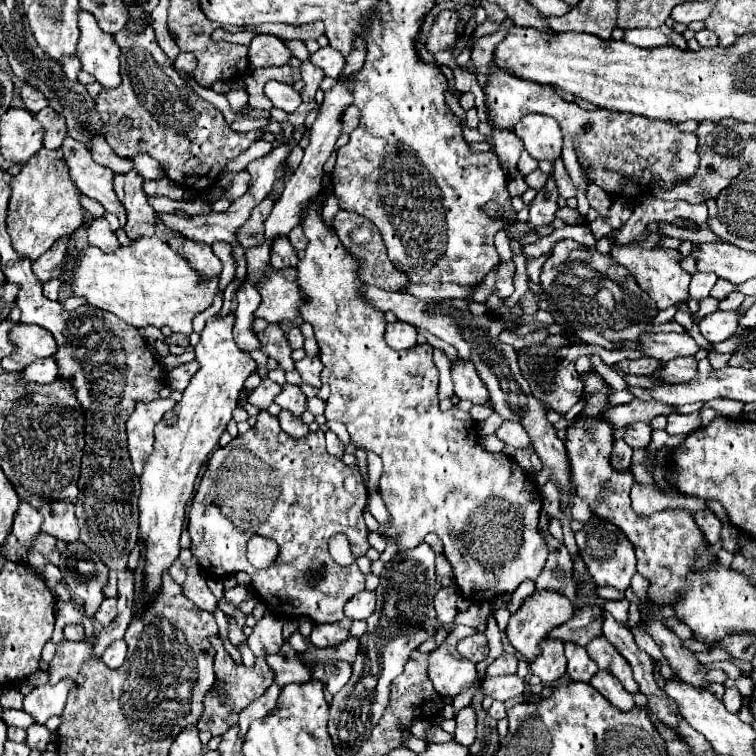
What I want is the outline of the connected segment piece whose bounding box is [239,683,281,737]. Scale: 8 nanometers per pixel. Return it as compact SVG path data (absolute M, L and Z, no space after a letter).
M273 683L259 699L255 699L255 703L251 703L251 705L239 715L239 727L241 727L239 735L241 735L241 737L247 733L247 729L249 729L249 725L251 725L253 719L261 719L261 717L269 715L271 711L275 711L275 707L277 707L277 697L279 697L279 695L281 695L281 687L279 687L277 683Z

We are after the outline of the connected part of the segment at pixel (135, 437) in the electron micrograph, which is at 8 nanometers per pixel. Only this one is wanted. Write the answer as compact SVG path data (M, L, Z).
M157 399L153 403L137 403L137 409L127 419L127 439L129 439L129 455L135 467L135 475L139 477L143 471L143 463L153 451L153 427L159 423L165 411L173 407L173 399Z

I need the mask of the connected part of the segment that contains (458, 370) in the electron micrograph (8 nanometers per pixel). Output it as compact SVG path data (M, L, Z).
M459 359L457 365L451 369L451 377L455 383L455 395L459 399L467 399L475 405L483 405L489 401L489 391L475 373L473 363Z

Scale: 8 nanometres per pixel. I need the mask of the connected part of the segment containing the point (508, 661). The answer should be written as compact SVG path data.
M503 653L501 657L497 657L489 667L487 667L487 675L489 677L497 677L497 675L511 675L517 671L517 655L513 653Z

